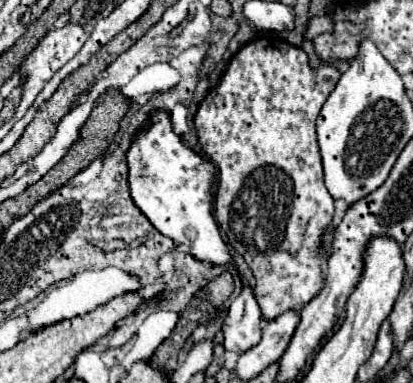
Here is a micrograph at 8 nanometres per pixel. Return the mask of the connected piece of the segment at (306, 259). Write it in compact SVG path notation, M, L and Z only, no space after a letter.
M257 38L249 44L245 44L235 58L231 60L225 76L221 78L219 86L213 88L211 92L207 92L207 96L203 98L203 102L199 104L199 110L195 114L195 130L199 136L199 142L205 150L205 154L209 156L209 160L217 166L219 170L219 182L217 182L217 192L215 192L215 220L221 226L221 230L227 236L227 242L231 244L231 248L235 248L245 262L249 264L249 268L253 270L253 276L257 280L255 284L255 296L257 302L261 306L261 312L267 320L277 318L279 314L287 312L287 310L301 310L305 304L309 304L319 290L323 288L323 274L321 274L321 264L323 264L323 256L319 254L319 242L321 242L321 234L325 230L325 226L331 222L333 218L333 198L327 192L325 184L323 184L323 168L321 168L321 156L319 156L319 146L317 146L317 136L315 136L315 120L321 112L321 106L325 104L325 100L329 98L329 94L333 92L333 86L337 86L339 82L339 72L331 66L321 66L319 70L311 70L309 66L309 58L307 54L297 48L291 46L285 40L277 40L277 38Z

